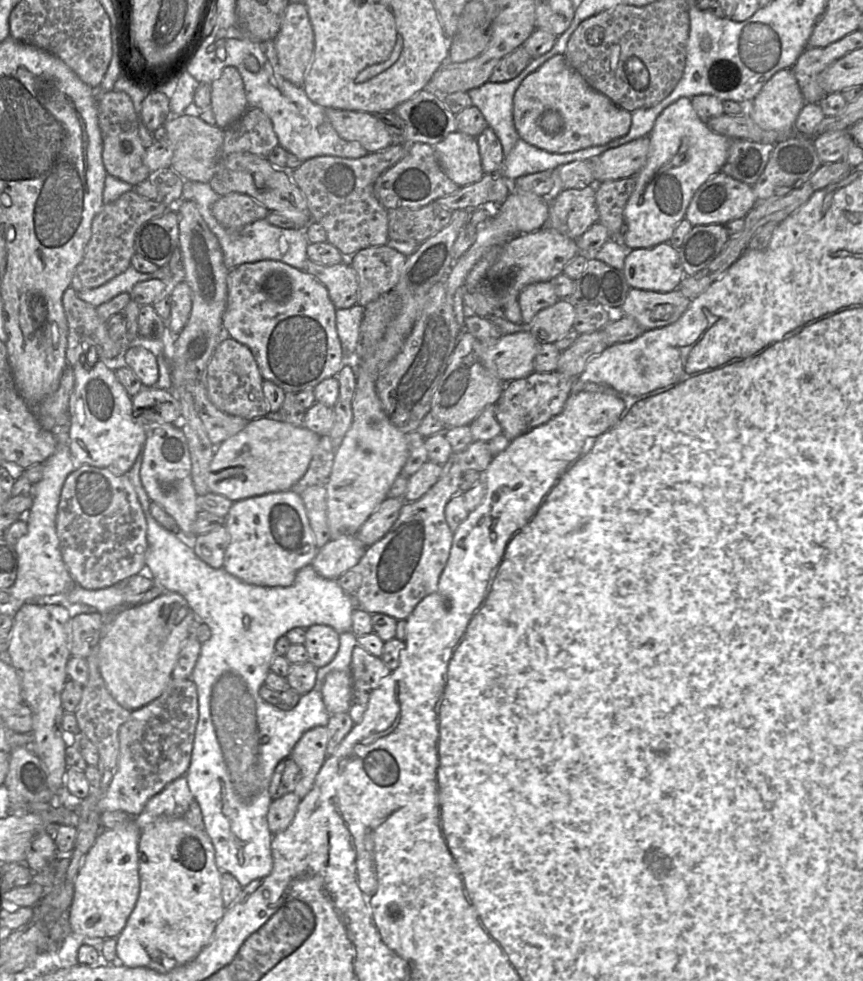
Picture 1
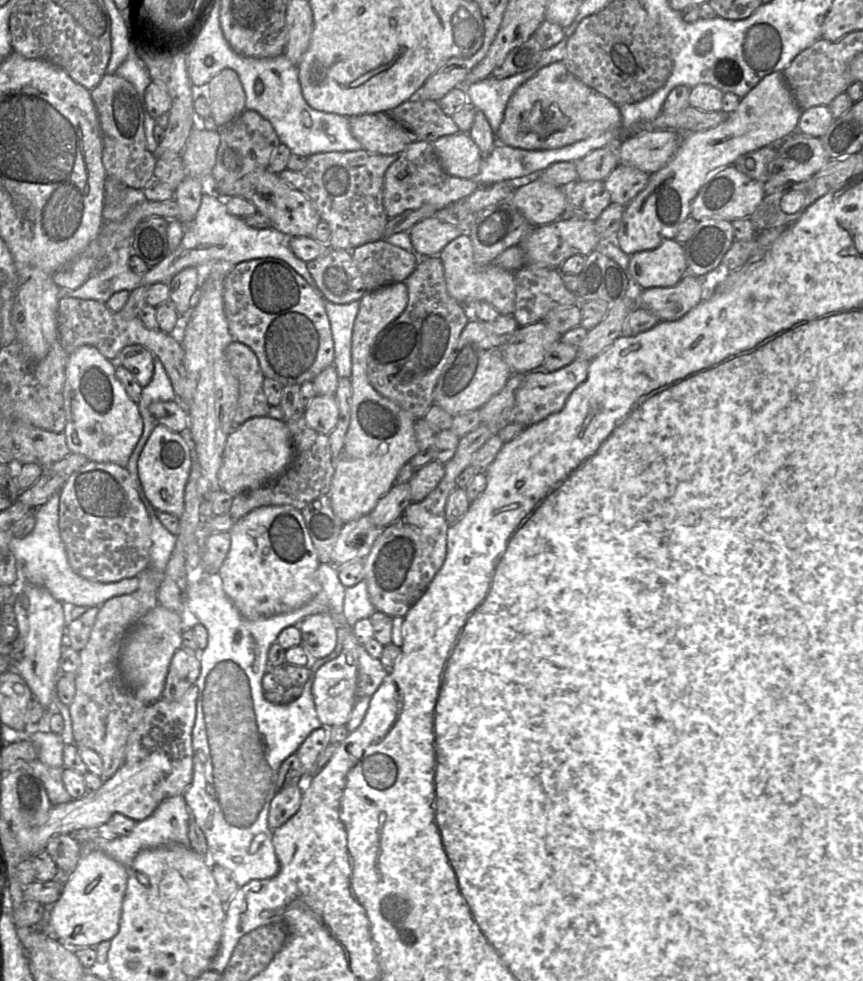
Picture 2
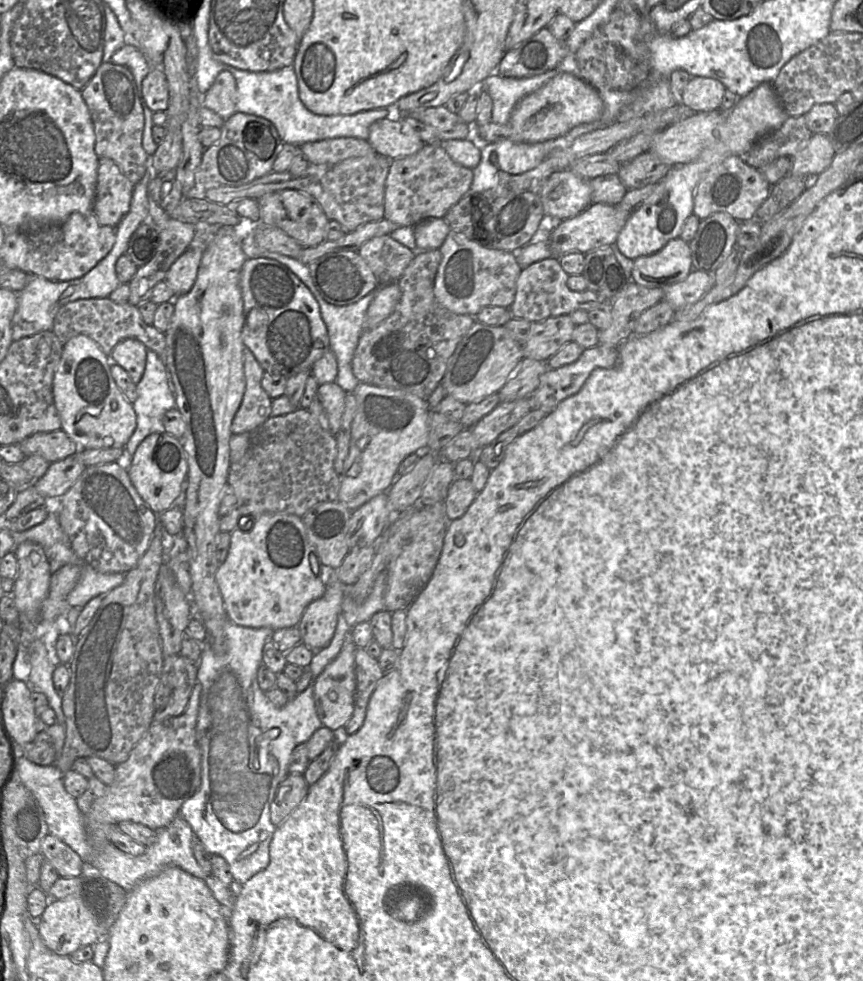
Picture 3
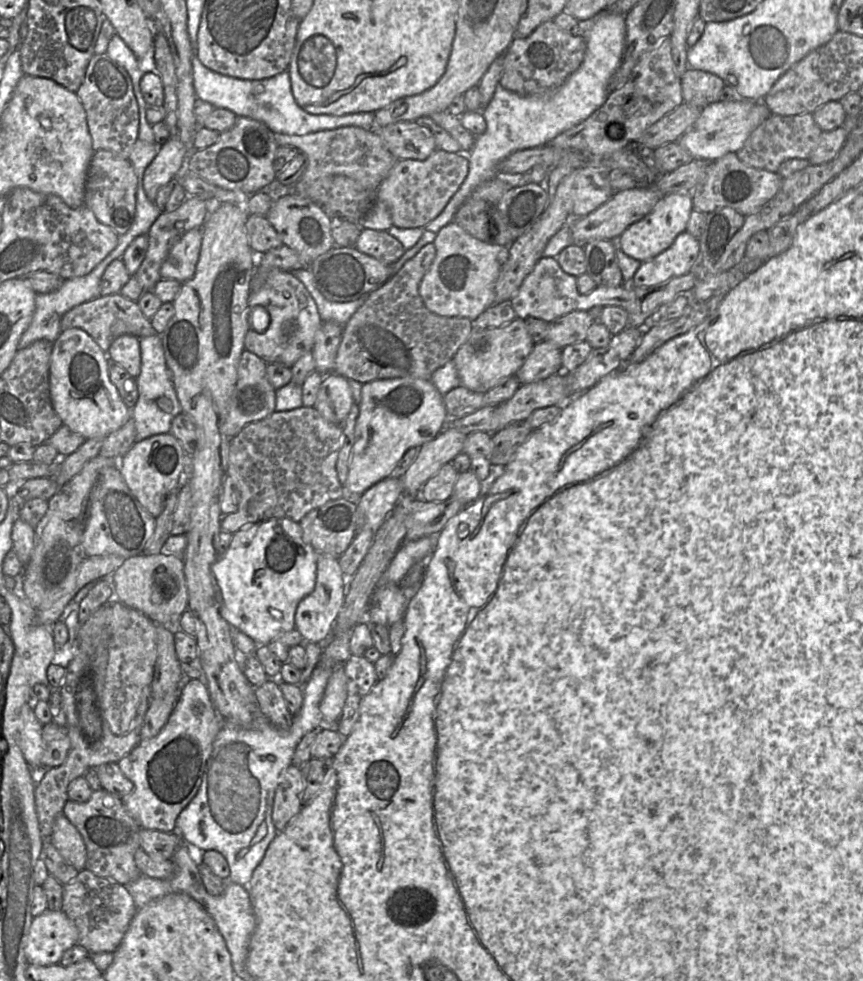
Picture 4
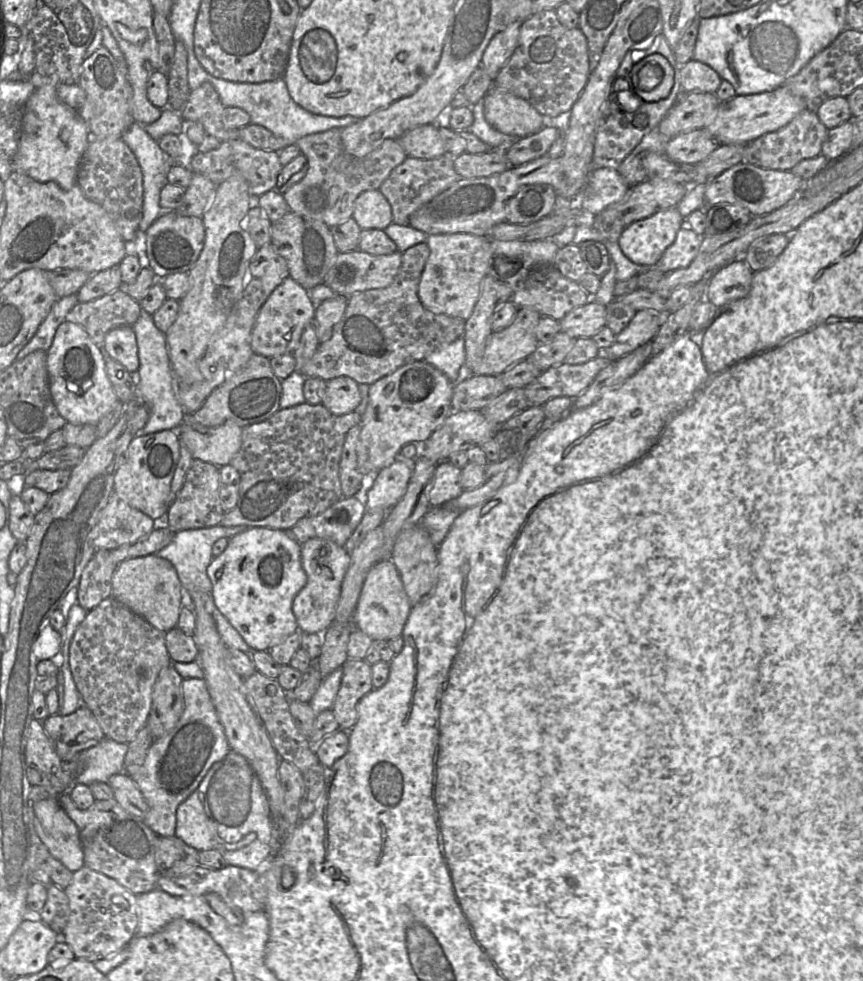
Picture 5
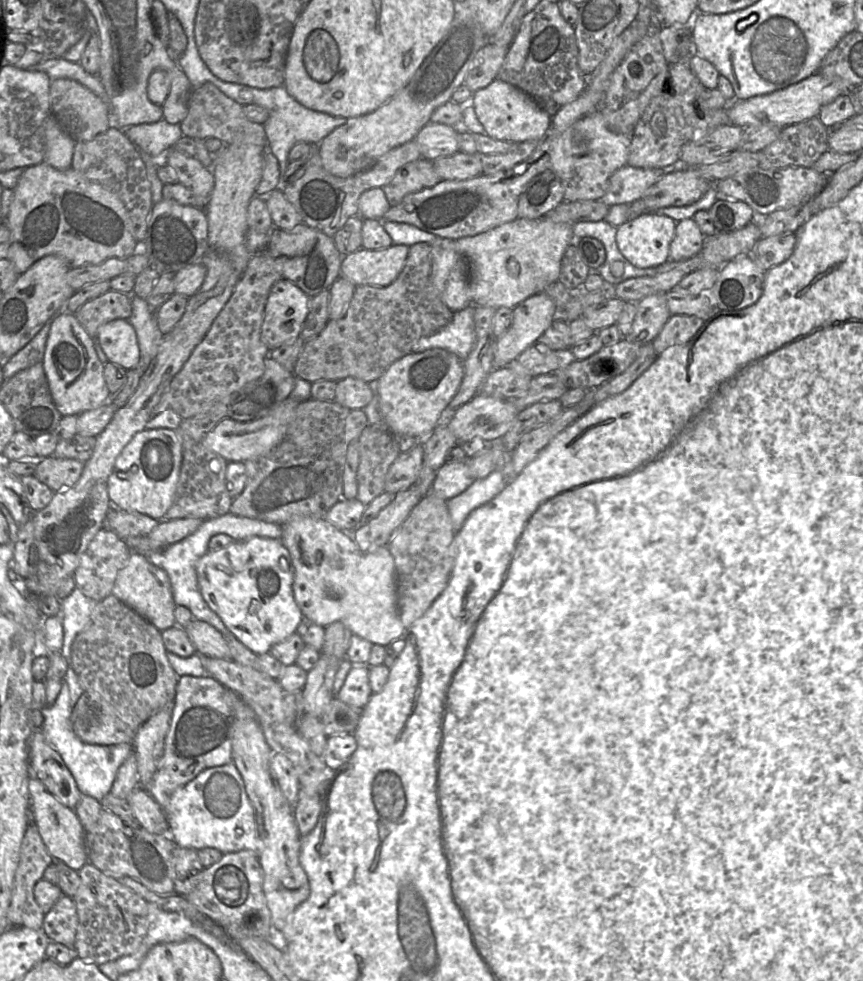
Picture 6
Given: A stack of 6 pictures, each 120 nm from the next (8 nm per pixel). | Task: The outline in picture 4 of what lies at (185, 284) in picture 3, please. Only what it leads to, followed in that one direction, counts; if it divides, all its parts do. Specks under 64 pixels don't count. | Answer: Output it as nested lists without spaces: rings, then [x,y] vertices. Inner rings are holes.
[[[194,228],[172,246],[160,269],[162,279],[173,279],[183,284],[194,276],[200,257],[202,237],[203,229]]]

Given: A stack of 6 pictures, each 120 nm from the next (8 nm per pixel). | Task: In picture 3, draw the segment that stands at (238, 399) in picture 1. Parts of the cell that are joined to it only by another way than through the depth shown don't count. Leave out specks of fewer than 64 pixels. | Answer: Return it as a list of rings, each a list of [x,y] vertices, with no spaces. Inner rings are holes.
[[[245,345],[242,355],[246,385],[241,405],[231,425],[234,435],[253,433],[271,416],[272,410],[272,399],[261,385],[264,369]]]

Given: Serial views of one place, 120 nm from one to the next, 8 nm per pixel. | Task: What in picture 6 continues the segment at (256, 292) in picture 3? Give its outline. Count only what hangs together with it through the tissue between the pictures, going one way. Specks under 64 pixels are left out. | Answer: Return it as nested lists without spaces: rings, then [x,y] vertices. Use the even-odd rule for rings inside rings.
[[[284,278],[272,286],[261,326],[262,340],[269,350],[291,343],[300,336],[310,298]]]

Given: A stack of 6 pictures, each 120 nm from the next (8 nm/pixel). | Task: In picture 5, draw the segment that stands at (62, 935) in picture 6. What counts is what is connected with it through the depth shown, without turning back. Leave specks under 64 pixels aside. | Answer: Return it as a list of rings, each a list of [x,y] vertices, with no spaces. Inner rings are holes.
[[[53,883],[47,886],[47,900],[40,920],[62,937],[70,914],[69,900],[64,890]]]

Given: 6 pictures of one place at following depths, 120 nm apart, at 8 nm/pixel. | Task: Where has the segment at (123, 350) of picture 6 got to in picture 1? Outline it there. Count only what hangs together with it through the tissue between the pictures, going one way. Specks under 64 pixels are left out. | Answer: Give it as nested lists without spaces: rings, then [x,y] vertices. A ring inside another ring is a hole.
[[[132,346],[124,354],[124,365],[139,378],[144,387],[152,387],[159,378],[157,357],[148,349]]]

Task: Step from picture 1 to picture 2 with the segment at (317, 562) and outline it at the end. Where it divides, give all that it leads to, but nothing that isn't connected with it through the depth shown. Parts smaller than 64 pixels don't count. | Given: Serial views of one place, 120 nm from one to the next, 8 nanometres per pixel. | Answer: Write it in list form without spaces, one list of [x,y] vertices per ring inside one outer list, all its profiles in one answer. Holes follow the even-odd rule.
[[[369,515],[344,523],[334,545],[331,564],[340,568],[349,562],[364,560],[379,532]]]

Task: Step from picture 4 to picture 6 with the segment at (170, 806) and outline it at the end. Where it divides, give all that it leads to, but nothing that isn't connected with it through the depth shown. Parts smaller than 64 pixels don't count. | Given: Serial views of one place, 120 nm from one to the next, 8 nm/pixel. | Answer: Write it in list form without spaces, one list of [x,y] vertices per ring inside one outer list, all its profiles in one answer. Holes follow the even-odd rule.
[[[212,676],[179,677],[164,753],[154,777],[145,787],[164,812],[172,794],[200,772],[233,762],[231,739],[233,714],[226,702],[227,690],[229,689]]]

